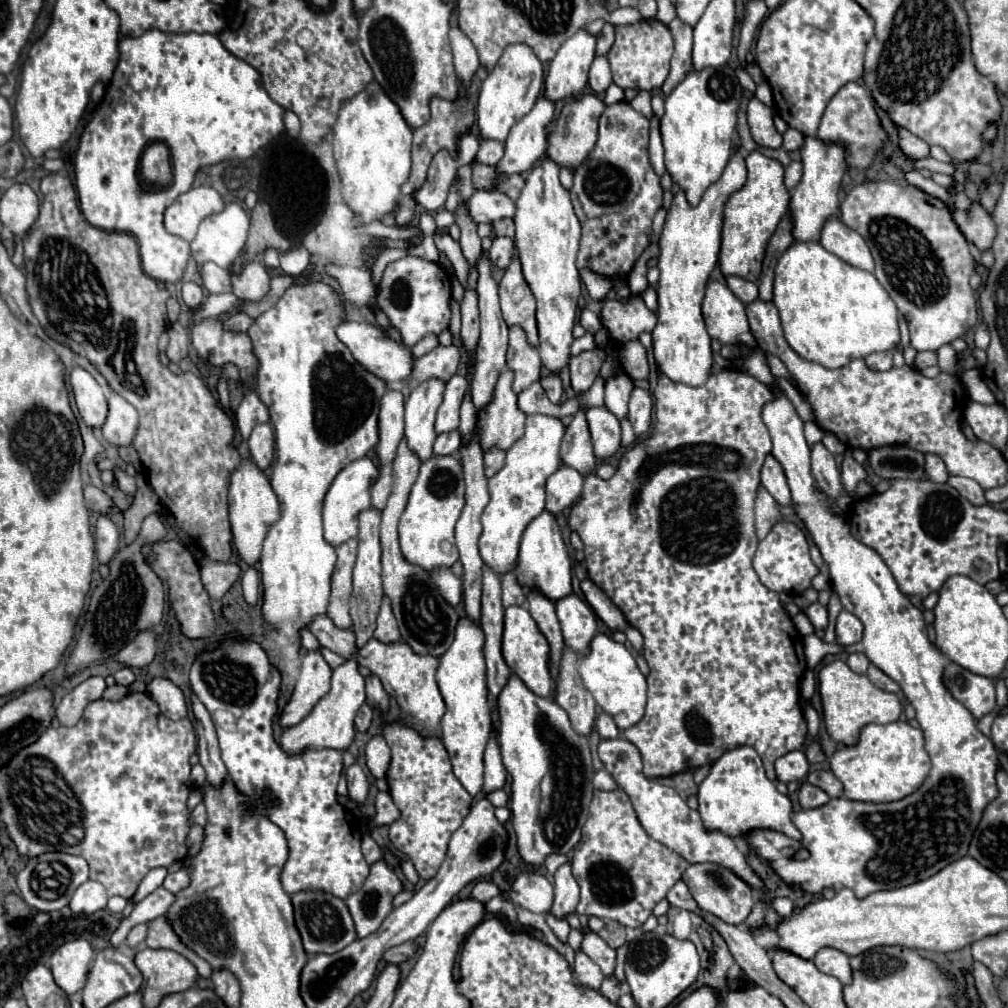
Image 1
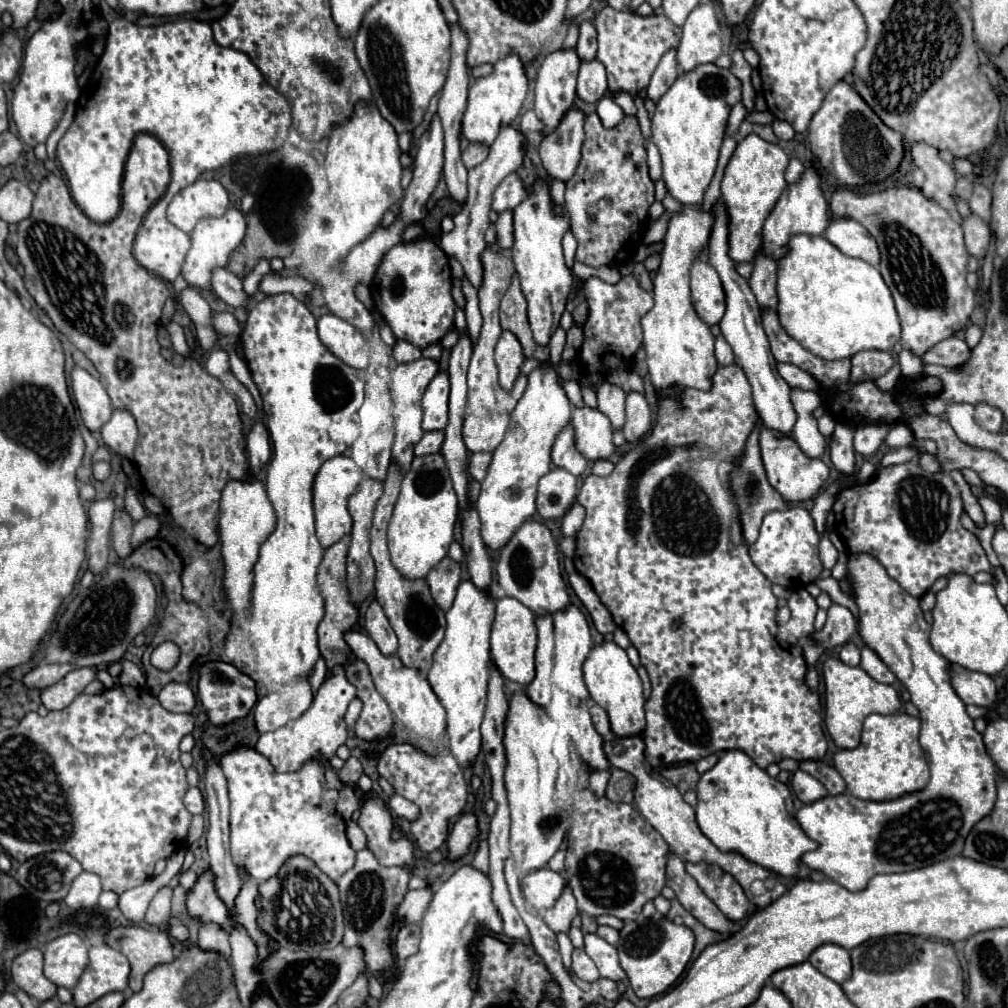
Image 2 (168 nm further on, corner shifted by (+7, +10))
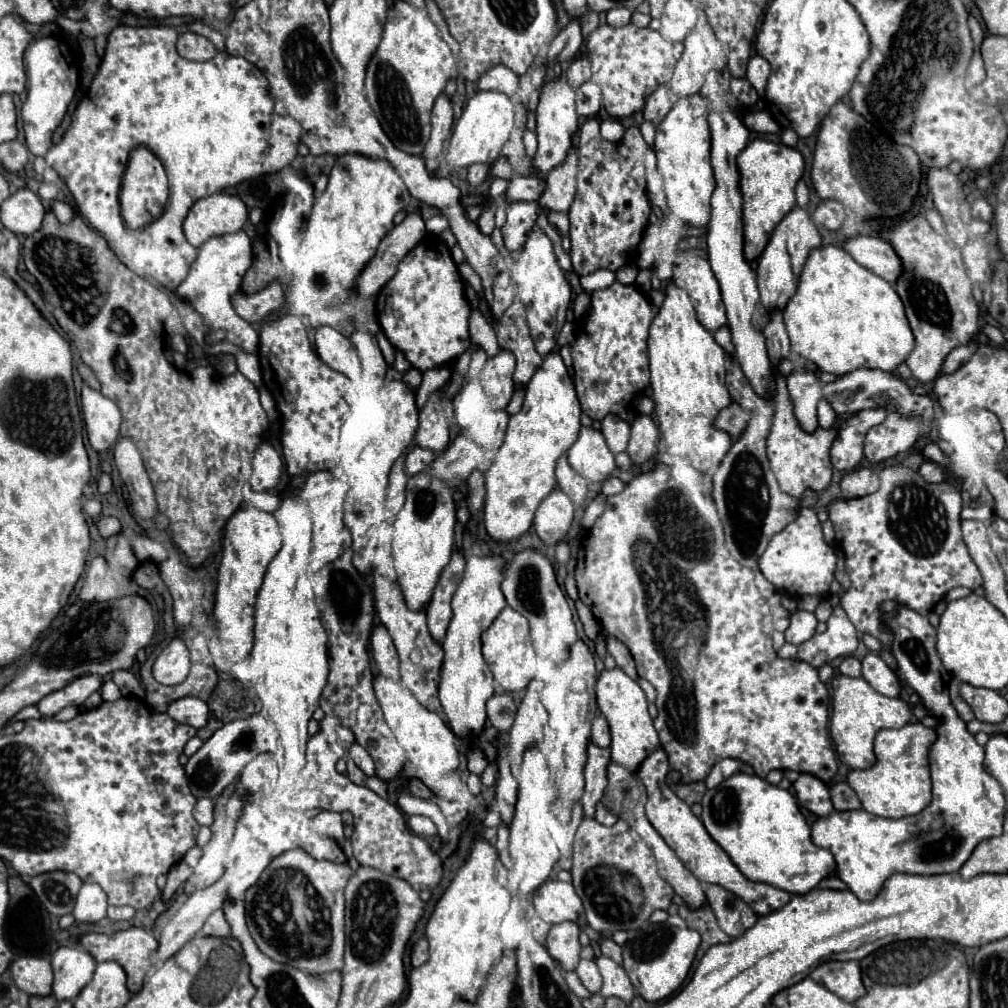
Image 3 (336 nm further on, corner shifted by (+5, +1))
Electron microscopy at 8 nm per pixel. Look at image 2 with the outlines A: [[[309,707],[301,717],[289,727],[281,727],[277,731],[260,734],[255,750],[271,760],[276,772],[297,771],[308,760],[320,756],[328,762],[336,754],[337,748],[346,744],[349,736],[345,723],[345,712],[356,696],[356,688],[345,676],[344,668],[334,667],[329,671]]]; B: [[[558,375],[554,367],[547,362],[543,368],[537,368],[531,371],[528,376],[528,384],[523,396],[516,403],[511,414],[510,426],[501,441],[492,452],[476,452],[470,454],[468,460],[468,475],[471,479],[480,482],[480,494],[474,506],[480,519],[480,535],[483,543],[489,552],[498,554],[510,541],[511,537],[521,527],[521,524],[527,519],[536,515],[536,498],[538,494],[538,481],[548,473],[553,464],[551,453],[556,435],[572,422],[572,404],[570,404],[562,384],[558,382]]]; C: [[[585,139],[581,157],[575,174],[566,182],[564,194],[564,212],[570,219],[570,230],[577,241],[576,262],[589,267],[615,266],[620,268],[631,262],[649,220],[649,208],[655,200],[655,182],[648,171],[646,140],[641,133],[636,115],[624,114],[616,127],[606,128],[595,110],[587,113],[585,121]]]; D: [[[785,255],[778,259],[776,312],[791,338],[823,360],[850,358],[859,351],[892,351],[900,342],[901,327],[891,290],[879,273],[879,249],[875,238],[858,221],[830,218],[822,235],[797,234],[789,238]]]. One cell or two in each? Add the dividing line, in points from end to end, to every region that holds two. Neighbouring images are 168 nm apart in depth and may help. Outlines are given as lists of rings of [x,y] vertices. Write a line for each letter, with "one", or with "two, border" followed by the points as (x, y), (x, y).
A: one
B: two, border (492, 452), (491, 460), (482, 482)
C: one
D: two, border (821, 235), (848, 256), (862, 258), (877, 268)

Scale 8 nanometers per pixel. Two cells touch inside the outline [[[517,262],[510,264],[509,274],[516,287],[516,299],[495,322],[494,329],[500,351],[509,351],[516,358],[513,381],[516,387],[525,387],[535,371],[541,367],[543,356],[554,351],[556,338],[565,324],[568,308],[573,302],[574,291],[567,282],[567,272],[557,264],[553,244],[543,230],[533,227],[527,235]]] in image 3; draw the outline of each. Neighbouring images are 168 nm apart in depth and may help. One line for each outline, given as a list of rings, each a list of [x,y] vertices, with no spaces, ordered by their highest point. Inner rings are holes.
[[[533,227],[516,256],[519,258],[515,264],[511,262],[509,274],[516,287],[516,297],[525,305],[535,349],[544,356],[554,351],[556,338],[566,321],[565,314],[573,302],[574,291],[571,294],[571,286],[565,278],[568,274],[557,264],[553,244],[543,230]]]
[[[518,298],[514,299],[495,322],[494,329],[500,351],[509,351],[516,358],[514,384],[517,388],[525,387],[543,363],[543,356],[535,349],[531,337],[525,305]]]

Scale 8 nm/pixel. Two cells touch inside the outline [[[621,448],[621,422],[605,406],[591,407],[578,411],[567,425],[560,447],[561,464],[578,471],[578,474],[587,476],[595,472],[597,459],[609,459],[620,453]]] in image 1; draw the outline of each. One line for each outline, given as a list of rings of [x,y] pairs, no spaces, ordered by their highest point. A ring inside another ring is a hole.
[[[605,406],[585,410],[594,456],[609,459],[622,451],[621,422]]]
[[[585,410],[578,411],[567,425],[560,447],[561,464],[578,471],[578,474],[587,476],[595,472],[598,464],[586,421]]]

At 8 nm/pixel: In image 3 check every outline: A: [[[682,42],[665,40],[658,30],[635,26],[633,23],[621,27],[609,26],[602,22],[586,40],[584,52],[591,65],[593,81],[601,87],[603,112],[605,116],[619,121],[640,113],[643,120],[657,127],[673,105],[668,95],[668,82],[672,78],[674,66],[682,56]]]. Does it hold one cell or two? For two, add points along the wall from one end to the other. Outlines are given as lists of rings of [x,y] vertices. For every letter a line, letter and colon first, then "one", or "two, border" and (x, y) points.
A: two, border (666, 86), (664, 84), (659, 85), (646, 98), (642, 110), (639, 112)

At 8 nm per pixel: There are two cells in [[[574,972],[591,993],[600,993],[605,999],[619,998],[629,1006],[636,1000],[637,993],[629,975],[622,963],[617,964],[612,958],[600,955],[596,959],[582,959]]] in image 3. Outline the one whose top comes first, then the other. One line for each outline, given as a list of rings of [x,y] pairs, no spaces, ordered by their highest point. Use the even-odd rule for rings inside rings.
[[[600,955],[595,962],[602,977],[601,996],[605,999],[619,998],[629,1006],[635,1002],[637,993],[634,991],[622,963],[617,964],[612,958],[607,958],[605,955]]]
[[[582,959],[578,962],[574,972],[577,973],[583,986],[591,993],[600,993],[602,988],[602,977],[597,969],[595,959]]]

